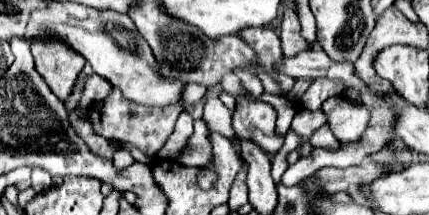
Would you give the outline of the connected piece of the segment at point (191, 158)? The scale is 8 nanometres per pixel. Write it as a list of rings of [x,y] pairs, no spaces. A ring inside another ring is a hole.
[[[195,121],[195,131],[187,139],[187,147],[175,157],[175,161],[183,165],[195,165],[195,167],[203,167],[211,163],[211,145],[207,135],[209,135],[207,125],[203,121]]]

